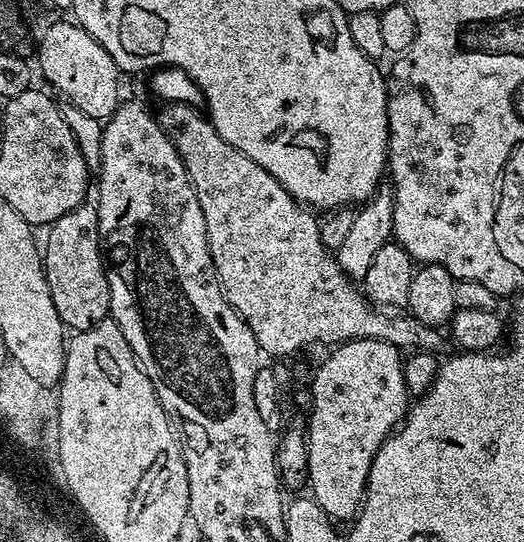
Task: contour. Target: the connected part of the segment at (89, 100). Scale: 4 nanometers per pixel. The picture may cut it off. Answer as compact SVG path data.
M67 20L54 22L40 37L40 45L38 41L39 76L41 73L61 93L59 96L65 101L74 103L74 107L78 107L78 111L86 111L86 115L97 119L107 119L111 117L116 106L122 101L122 96L120 97L122 70L114 63L114 59L110 59L106 47L102 47L102 43L98 43L98 39L94 39L94 35L87 33L82 26L76 24L75 20Z

